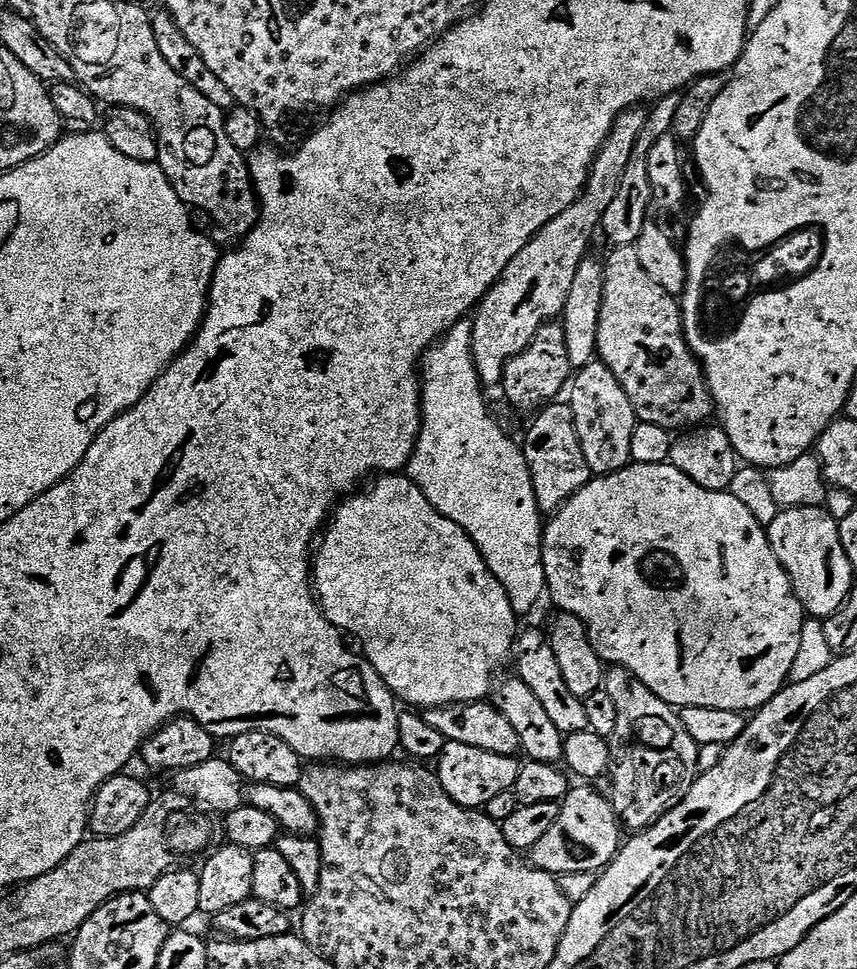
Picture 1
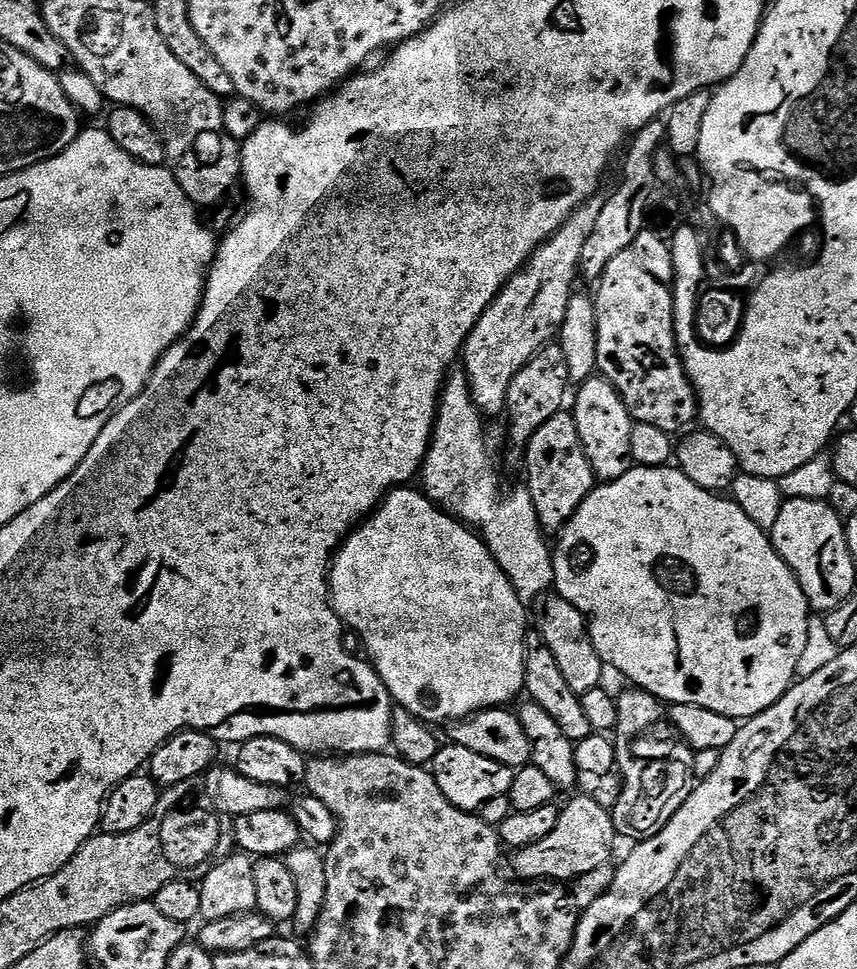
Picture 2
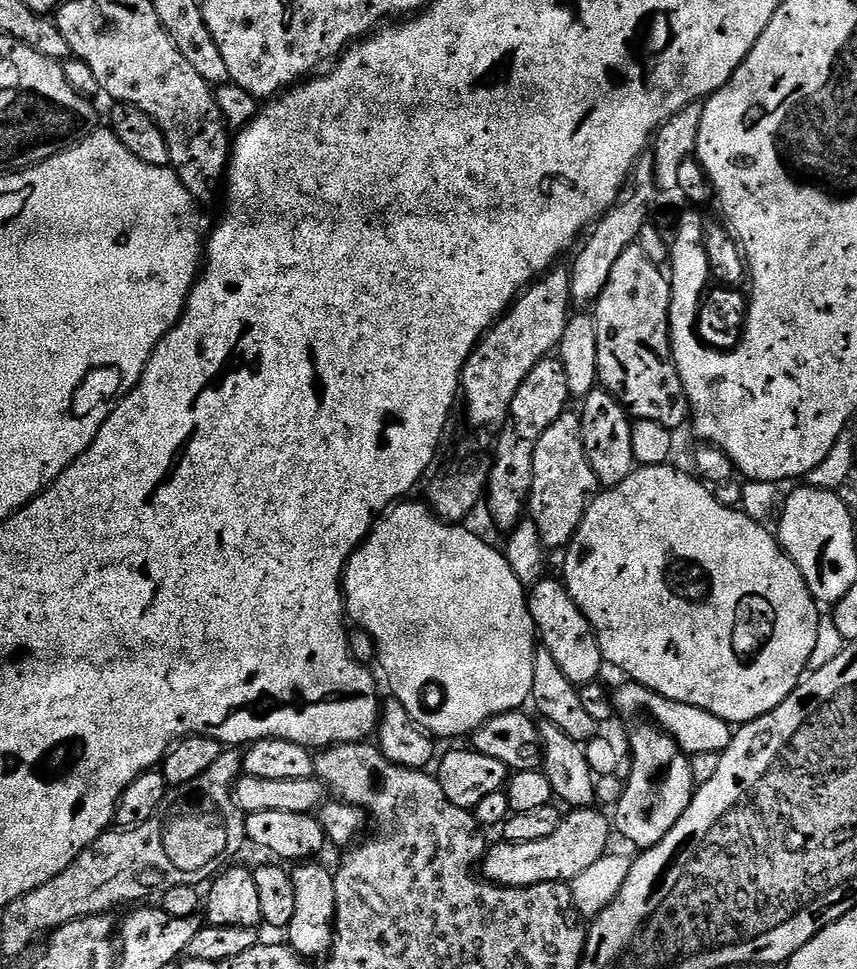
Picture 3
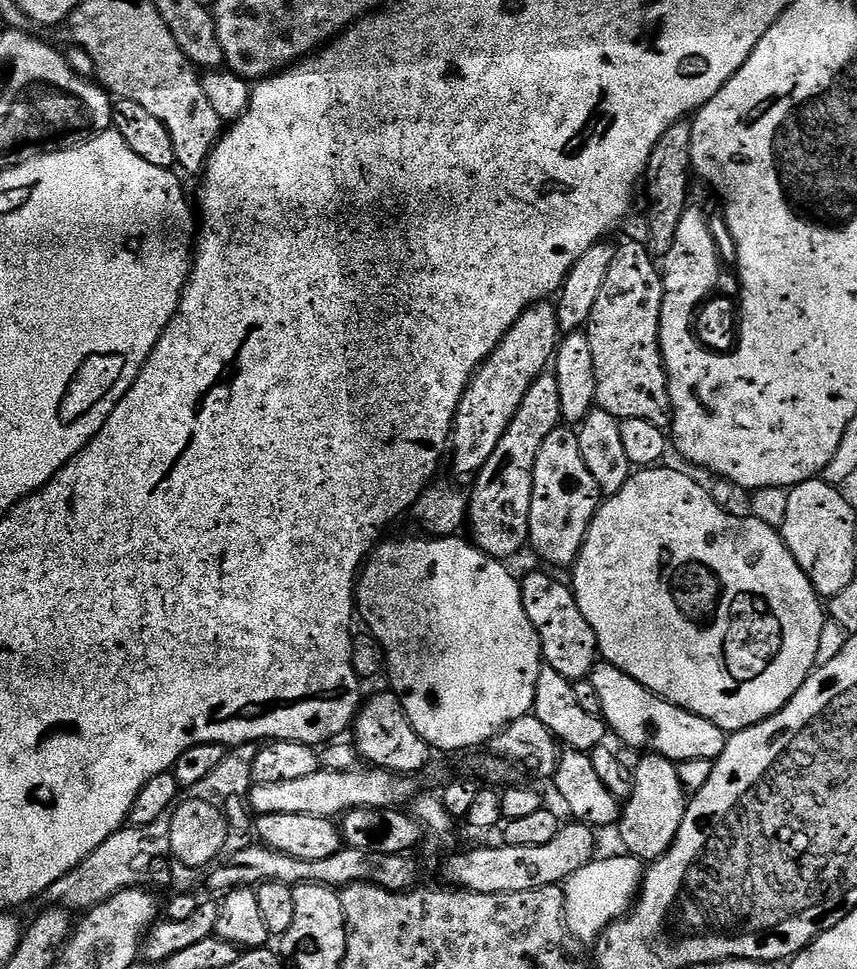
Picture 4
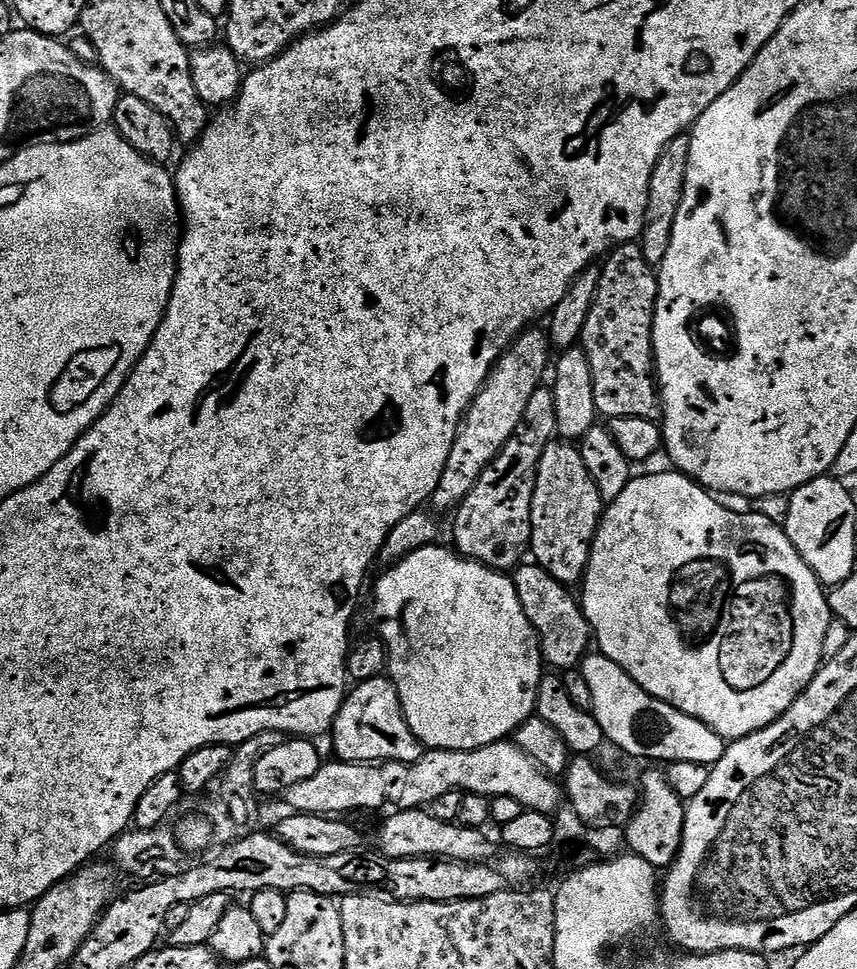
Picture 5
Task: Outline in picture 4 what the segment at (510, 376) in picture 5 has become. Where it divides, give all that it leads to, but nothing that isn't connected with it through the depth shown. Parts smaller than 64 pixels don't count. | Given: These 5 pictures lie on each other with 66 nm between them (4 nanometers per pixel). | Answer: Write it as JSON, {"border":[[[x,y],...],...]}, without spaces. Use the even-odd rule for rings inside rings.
{"border":[[[541,302],[525,310],[510,326],[510,330],[498,342],[496,349],[489,354],[480,369],[472,376],[468,389],[462,394],[456,411],[456,422],[450,437],[452,468],[460,476],[475,477],[486,466],[494,446],[502,442],[506,426],[518,414],[526,390],[542,375],[555,357],[557,347],[562,339],[558,326],[556,309],[551,303]]]}

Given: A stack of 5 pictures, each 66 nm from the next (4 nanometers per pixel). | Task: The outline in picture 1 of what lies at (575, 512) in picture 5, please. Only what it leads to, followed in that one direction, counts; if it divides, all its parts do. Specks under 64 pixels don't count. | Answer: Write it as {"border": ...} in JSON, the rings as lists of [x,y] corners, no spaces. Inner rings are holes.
{"border":[[[553,402],[539,409],[531,417],[532,425],[529,426],[524,440],[522,439],[524,457],[530,466],[534,482],[534,498],[544,514],[556,513],[594,476],[586,462],[586,454],[582,454],[582,446],[578,442],[578,430],[574,426],[574,410],[571,403],[560,403]]]}

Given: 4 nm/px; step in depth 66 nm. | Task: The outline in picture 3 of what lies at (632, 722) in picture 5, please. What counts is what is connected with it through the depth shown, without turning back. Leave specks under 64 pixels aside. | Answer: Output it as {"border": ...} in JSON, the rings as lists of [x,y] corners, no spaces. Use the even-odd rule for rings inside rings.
{"border":[[[624,682],[620,689],[615,689],[614,703],[616,711],[621,717],[623,715],[640,716],[643,712],[649,712],[653,716],[651,719],[654,721],[655,727],[659,728],[661,732],[668,733],[672,741],[689,757],[715,752],[723,754],[731,749],[734,735],[733,725],[698,706],[668,700],[665,696],[660,696],[657,692],[652,692],[635,682]]]}

